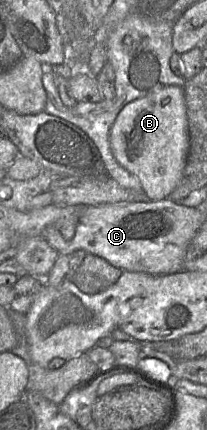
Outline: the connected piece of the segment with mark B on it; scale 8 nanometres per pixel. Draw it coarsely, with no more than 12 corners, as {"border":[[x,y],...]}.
{"border":[[184,88],[127,104],[117,162],[148,200],[168,198],[190,147]]}

